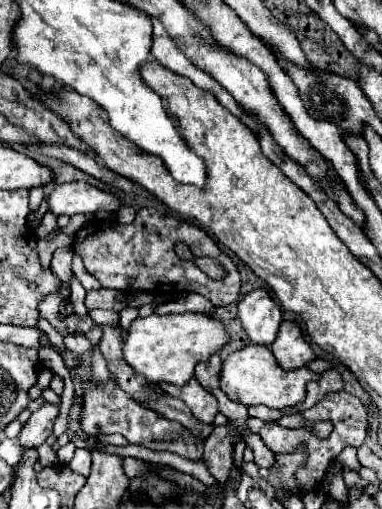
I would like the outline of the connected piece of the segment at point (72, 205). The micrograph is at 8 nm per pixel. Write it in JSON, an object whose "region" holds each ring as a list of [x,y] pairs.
{"region":[[[62,183],[48,195],[50,211],[56,215],[76,215],[76,213],[96,213],[96,211],[118,211],[120,199],[106,193],[90,183]]]}

